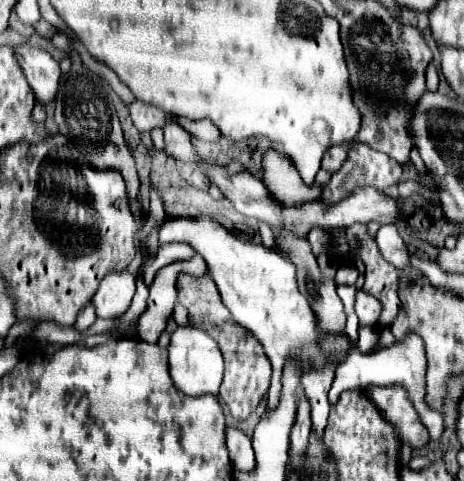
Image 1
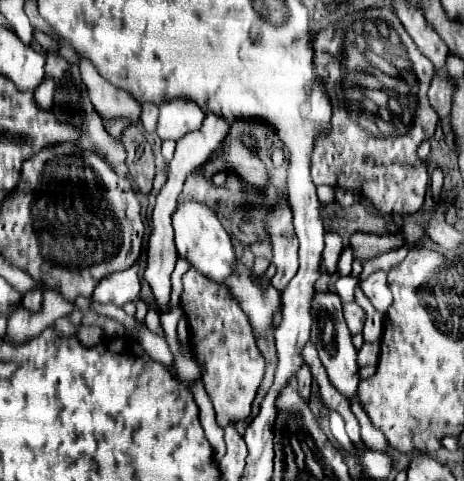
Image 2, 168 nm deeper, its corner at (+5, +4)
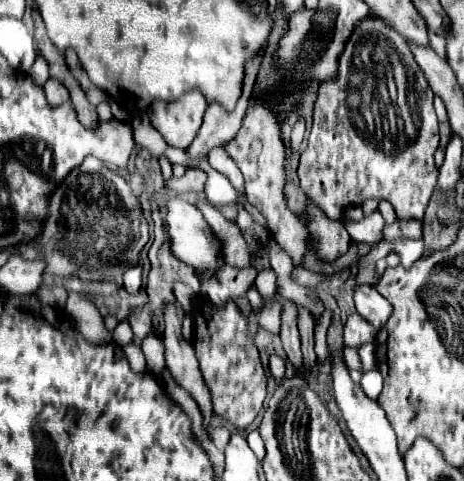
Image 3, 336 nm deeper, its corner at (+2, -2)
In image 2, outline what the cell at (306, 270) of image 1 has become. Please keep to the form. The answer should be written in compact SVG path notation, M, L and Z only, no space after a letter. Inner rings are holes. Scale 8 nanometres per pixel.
M314 291L310 341L316 345L320 361L326 367L326 373L328 373L332 385L348 399L356 397L356 389L358 389L358 381L360 381L360 377L356 375L356 371L358 371L358 363L356 363L358 349L352 343L350 329L346 329L346 321L342 317L342 301L332 291L324 291L324 293L322 291Z

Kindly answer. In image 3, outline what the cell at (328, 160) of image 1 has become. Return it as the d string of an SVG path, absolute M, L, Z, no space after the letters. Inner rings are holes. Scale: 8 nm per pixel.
M333 79L331 83L323 83L319 87L319 95L315 101L313 108L313 125L311 135L309 135L309 143L305 153L299 159L299 169L297 175L301 179L301 189L307 193L309 199L313 199L329 219L339 221L341 219L341 211L347 205L361 205L367 199L385 199L393 205L397 219L423 219L425 209L429 205L429 199L435 191L437 185L437 165L433 161L433 155L439 147L439 127L437 127L437 119L435 119L435 111L433 111L433 103L423 107L423 101L419 105L419 133L417 137L397 153L397 157L389 157L387 153L383 153L381 149L373 147L371 143L367 143L361 133L355 133L353 121L349 119L349 103L347 103L349 91L339 91L337 79Z

